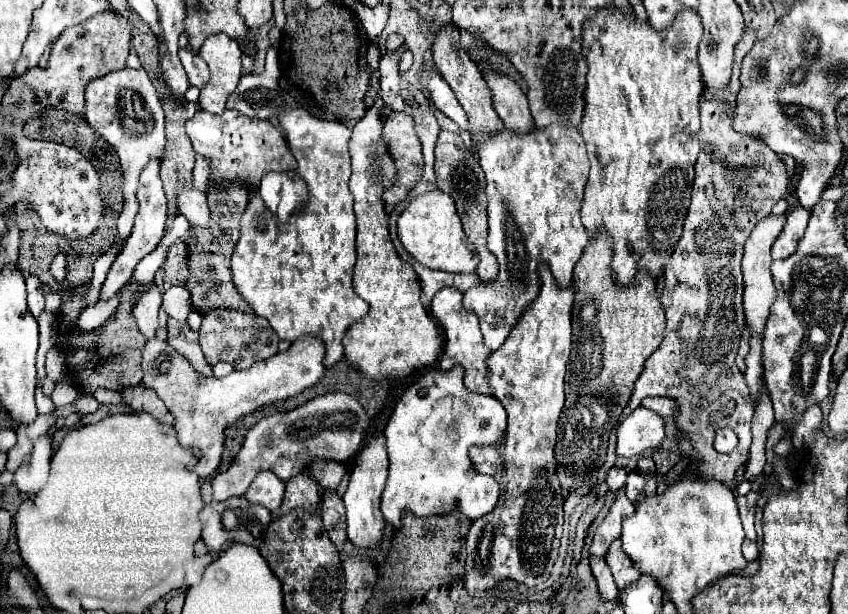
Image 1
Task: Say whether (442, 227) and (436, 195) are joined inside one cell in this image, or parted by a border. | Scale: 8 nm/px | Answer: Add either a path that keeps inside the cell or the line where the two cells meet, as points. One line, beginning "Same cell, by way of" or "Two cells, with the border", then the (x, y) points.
Same cell, by way of (440, 211)

